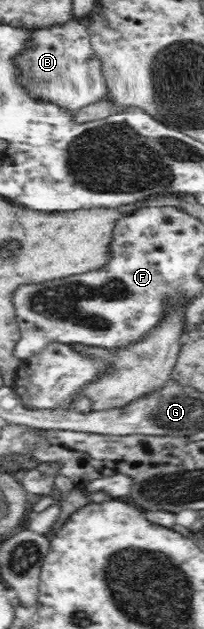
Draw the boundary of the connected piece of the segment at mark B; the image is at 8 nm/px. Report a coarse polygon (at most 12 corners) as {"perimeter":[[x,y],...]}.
{"perimeter":[[83,20],[32,30],[16,56],[34,101],[108,99]]}

